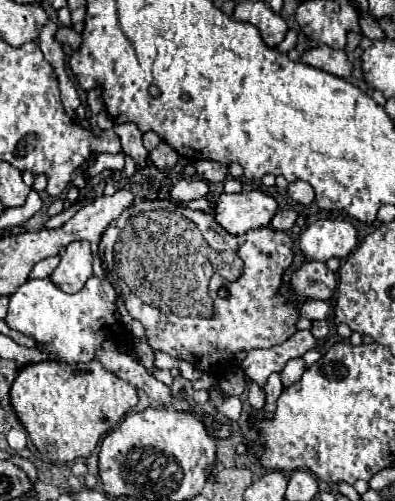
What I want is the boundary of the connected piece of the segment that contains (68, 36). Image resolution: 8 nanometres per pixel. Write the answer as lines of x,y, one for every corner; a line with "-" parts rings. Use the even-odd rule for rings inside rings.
60,26
60,28
56,30
54,38
56,38
58,42
66,42
66,44
70,44
72,50
78,50
78,48
80,48
80,42
82,42
82,36
80,36
78,32
74,32
72,28
66,28
66,26

